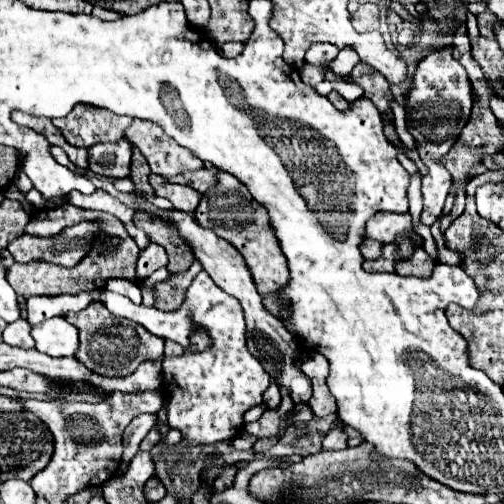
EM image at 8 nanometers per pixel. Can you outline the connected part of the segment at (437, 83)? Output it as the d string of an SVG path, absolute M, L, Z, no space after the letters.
M431 52L419 62L413 84L415 86L407 96L407 112L409 112L407 126L417 142L417 152L429 170L429 174L423 176L421 222L431 226L441 216L451 186L451 174L441 164L441 158L447 154L447 150L451 150L451 146L459 138L459 132L473 108L471 82L467 78L465 68L457 60L453 60L451 52Z

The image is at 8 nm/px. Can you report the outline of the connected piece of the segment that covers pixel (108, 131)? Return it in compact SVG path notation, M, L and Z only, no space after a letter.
M79 104L65 118L53 120L67 142L79 148L91 148L101 142L119 142L123 138L123 130L131 122L131 116L115 116L105 108L87 104Z

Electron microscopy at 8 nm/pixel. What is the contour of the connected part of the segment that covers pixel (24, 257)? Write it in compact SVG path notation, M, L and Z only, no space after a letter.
M19 236L13 240L7 250L13 254L15 262L31 262L31 260L49 260L53 254L53 240L37 238L37 236Z

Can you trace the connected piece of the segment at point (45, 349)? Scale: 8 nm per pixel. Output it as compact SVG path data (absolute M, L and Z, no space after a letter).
M63 316L33 326L31 334L35 338L35 348L49 356L75 356L75 348L79 348L79 332Z

